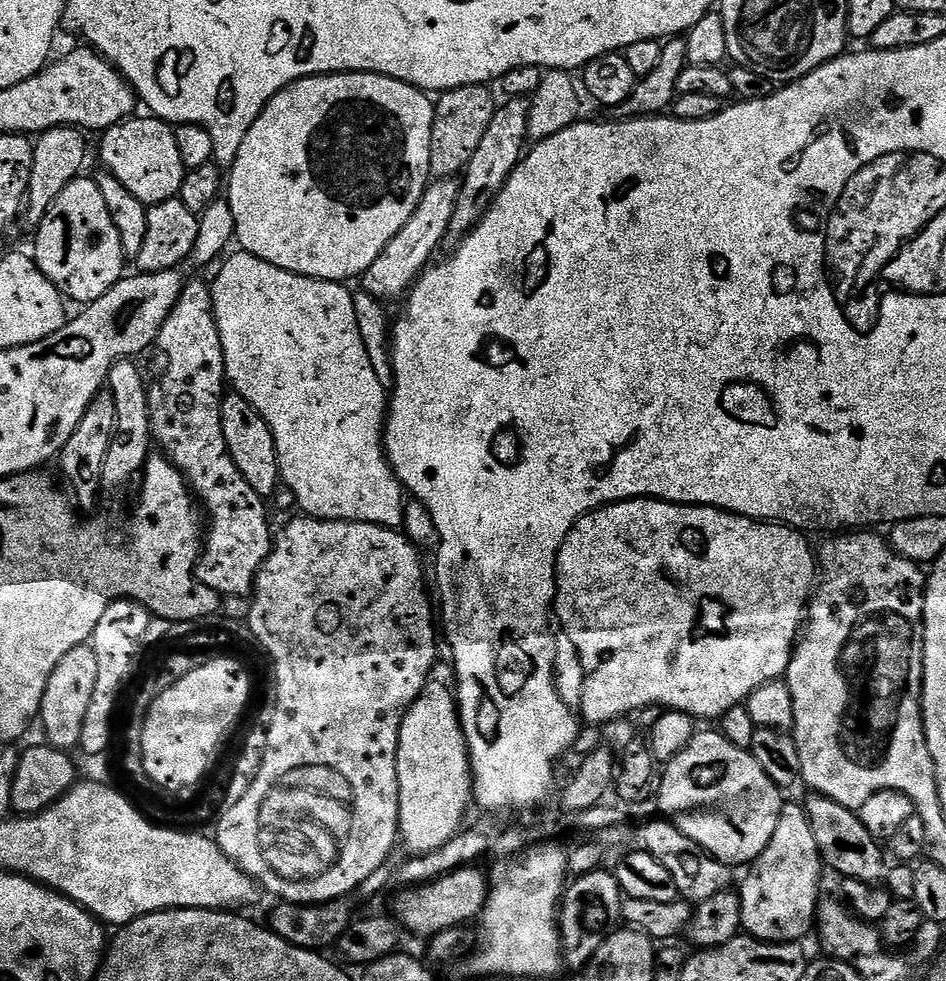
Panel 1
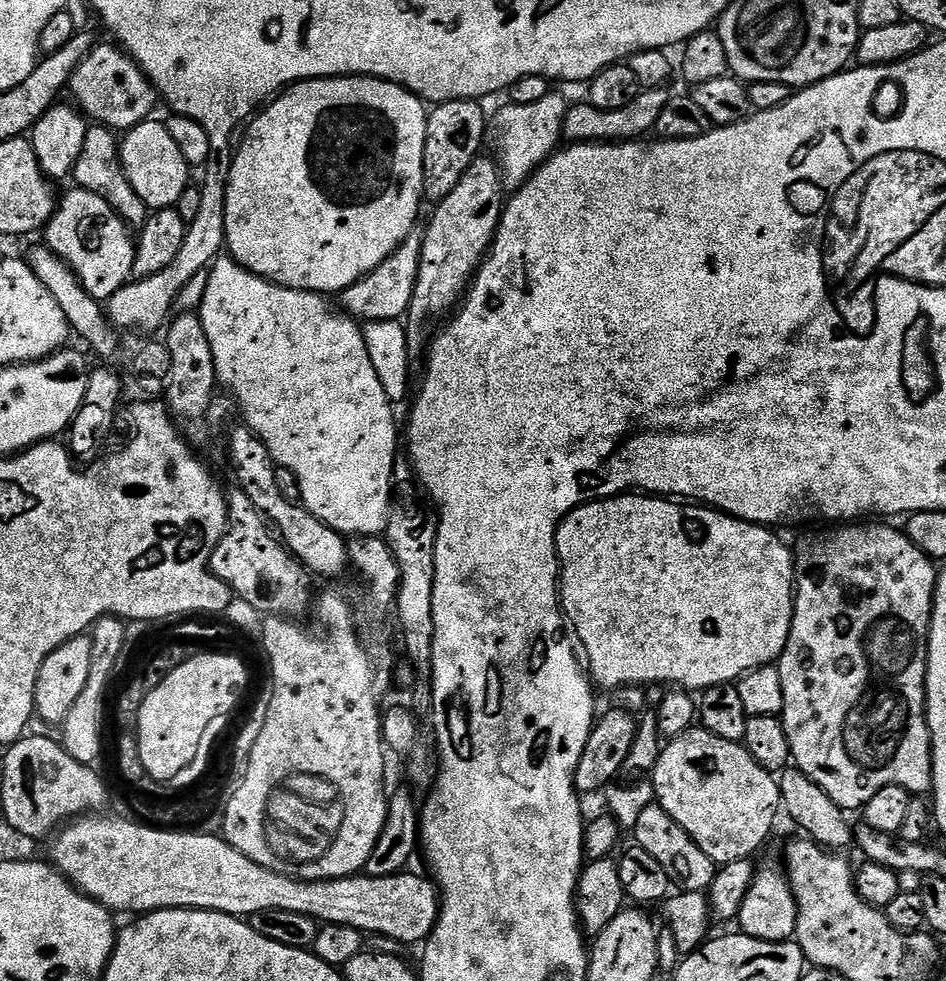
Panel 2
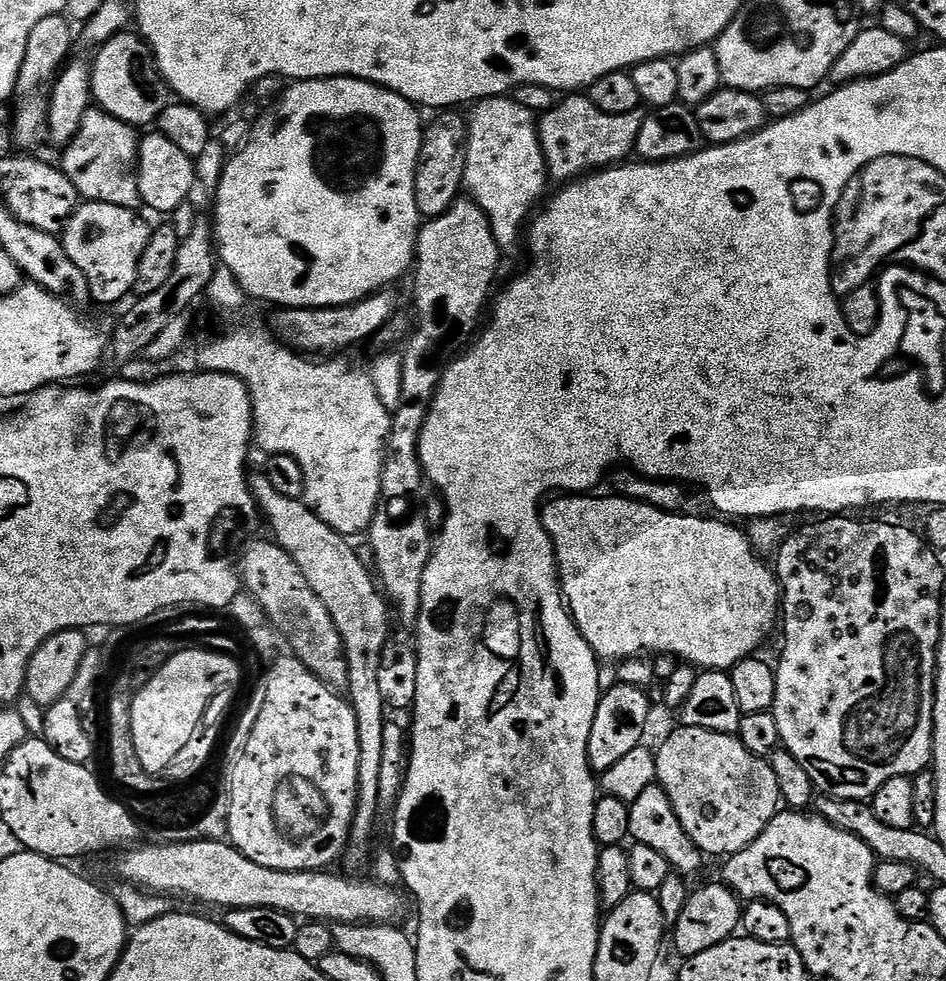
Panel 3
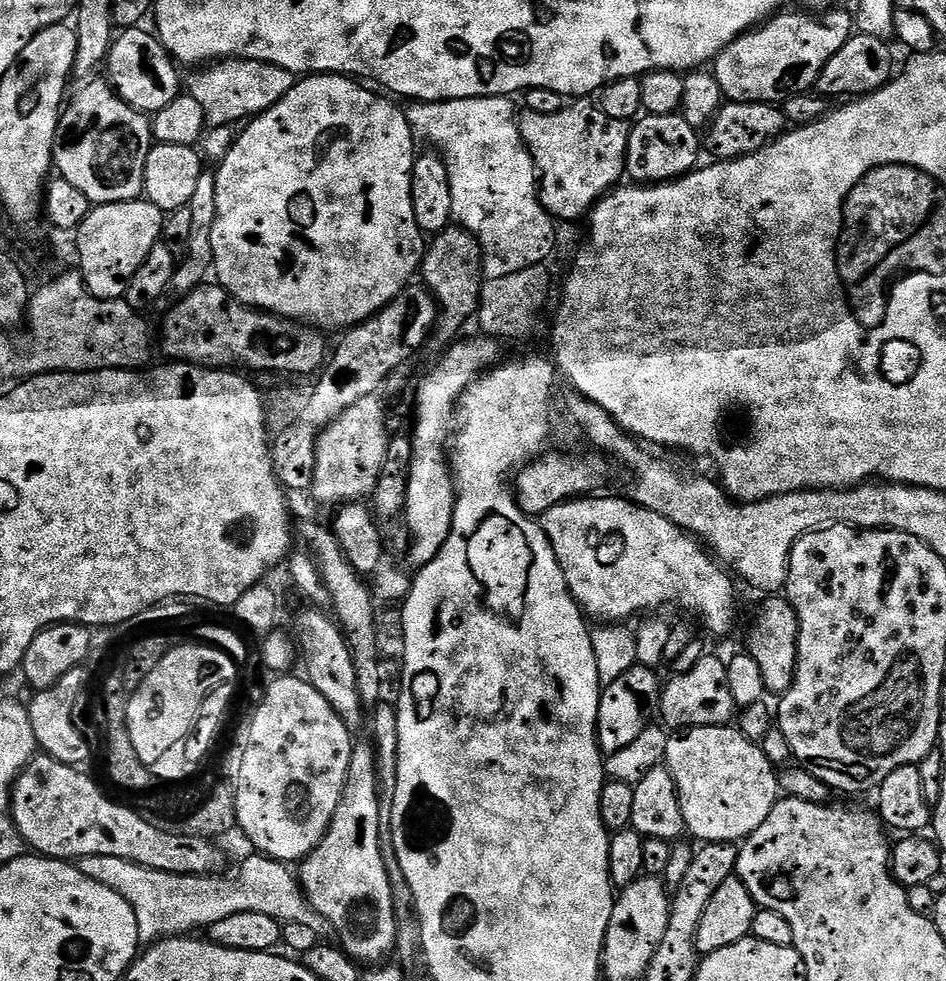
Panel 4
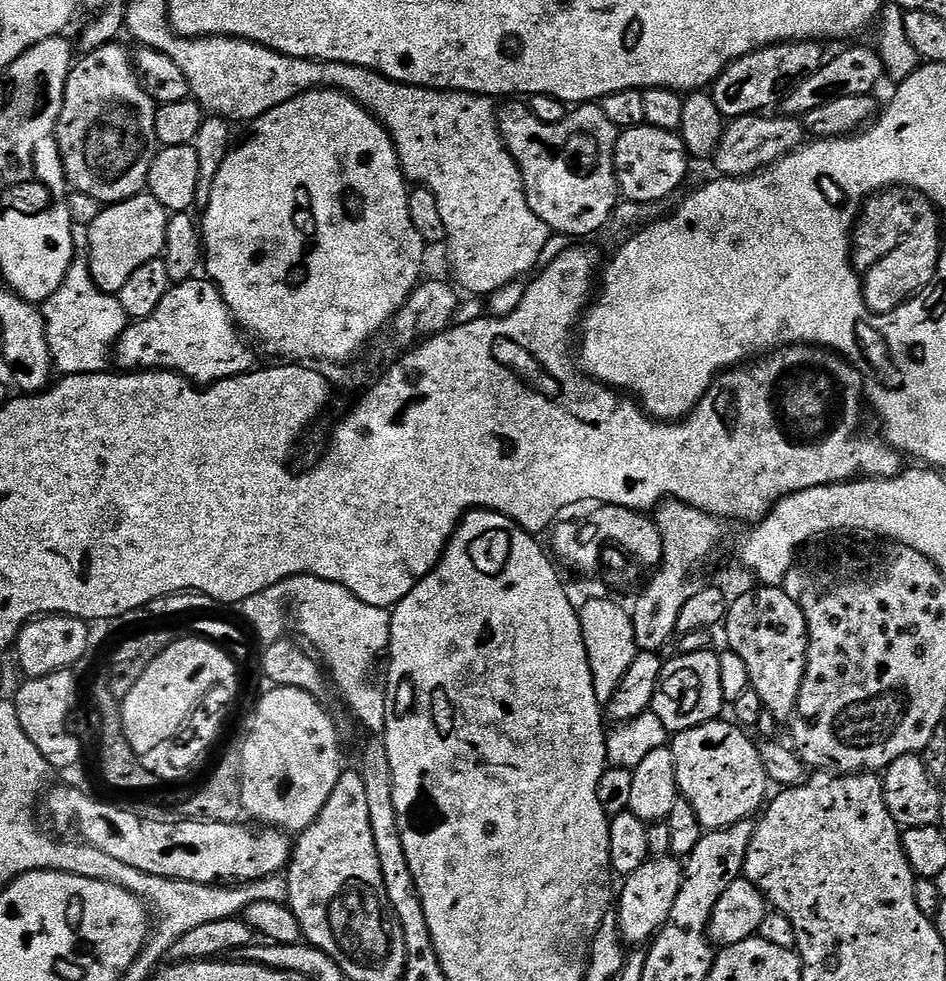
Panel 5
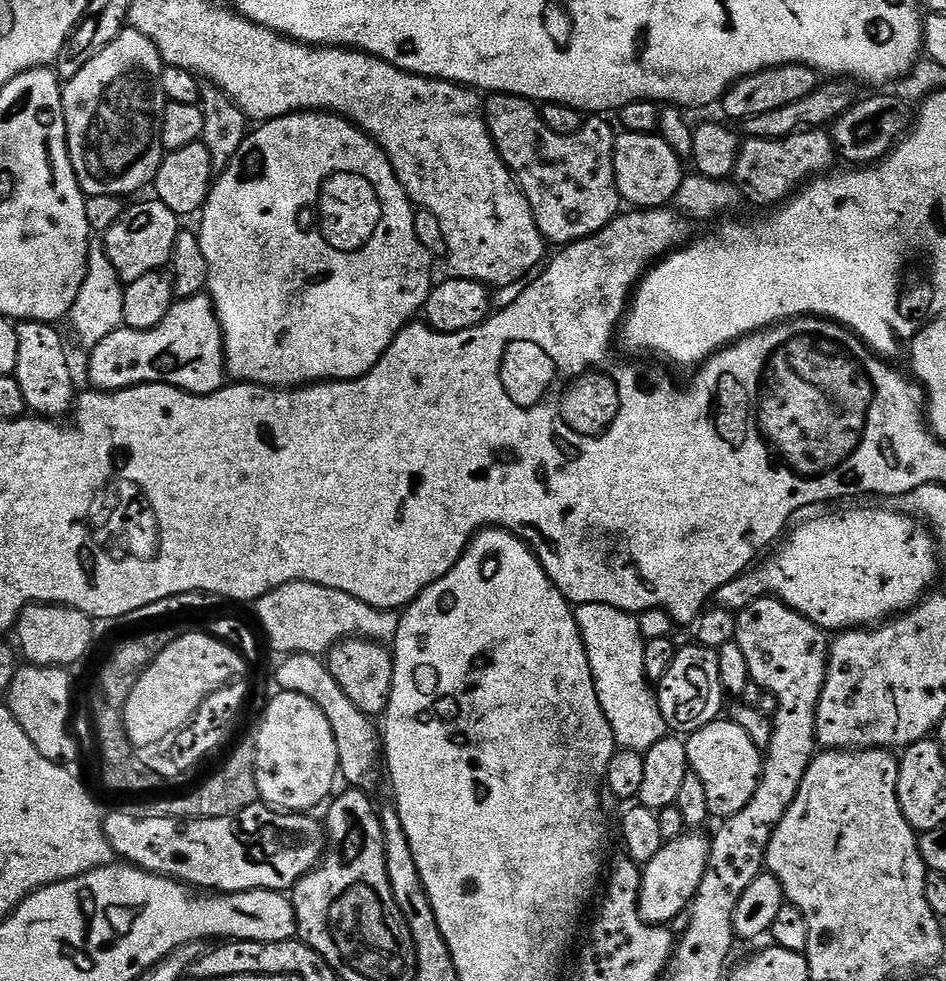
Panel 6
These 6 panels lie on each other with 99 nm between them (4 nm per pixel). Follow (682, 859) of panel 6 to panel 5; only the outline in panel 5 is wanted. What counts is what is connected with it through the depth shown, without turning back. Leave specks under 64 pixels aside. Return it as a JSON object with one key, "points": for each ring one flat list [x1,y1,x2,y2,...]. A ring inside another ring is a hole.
{"points":[[671,855,650,858,623,881,624,889,618,892,618,923,621,937,629,945,647,945,666,918,670,918,670,909,678,898,678,890,682,890,682,878,685,875,684,864,672,859]]}

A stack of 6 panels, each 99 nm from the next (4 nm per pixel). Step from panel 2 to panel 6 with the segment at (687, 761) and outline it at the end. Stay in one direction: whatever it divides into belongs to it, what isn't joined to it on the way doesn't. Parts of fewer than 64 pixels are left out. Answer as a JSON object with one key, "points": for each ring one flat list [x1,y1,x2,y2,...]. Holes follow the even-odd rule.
{"points":[[717,718,711,724,702,726,697,732,687,737,688,767,691,775,696,776,700,788,704,791,704,804,712,816,727,818,738,814,750,802,754,796,760,781,760,771,764,768,761,749,751,741,750,735,742,727,736,725,730,718]]}

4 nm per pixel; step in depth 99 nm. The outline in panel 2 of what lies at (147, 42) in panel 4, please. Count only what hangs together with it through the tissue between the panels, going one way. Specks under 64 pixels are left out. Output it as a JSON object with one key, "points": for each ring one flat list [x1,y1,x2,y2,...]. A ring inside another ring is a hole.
{"points":[[97,43,72,75,71,99,89,121,113,130,127,130,149,119,156,108,158,93,144,69,115,43]]}

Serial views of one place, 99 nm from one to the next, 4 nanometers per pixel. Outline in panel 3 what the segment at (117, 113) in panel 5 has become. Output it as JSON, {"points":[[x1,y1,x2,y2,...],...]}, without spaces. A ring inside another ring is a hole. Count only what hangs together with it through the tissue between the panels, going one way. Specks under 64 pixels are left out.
{"points":[[90,110,82,120,78,134,63,149,63,172,74,182,85,201,94,204,113,204,133,210,141,207,138,190,140,173,140,142,137,129,114,118,109,112]]}

